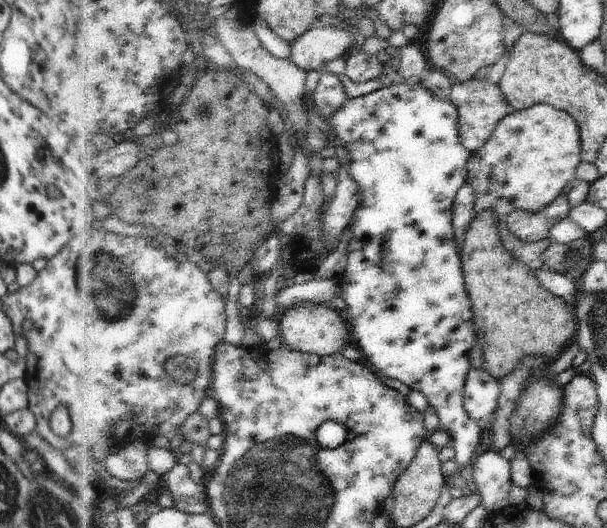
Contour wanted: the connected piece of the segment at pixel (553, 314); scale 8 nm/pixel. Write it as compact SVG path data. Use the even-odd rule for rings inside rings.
M495 210L481 212L475 217L461 251L467 292L472 296L477 316L478 345L484 350L483 367L500 381L509 378L527 356L555 361L555 356L569 344L571 330L573 334L577 332L577 326L567 326L573 316L574 303L551 294L533 276L531 269L507 250L501 234L502 223Z

